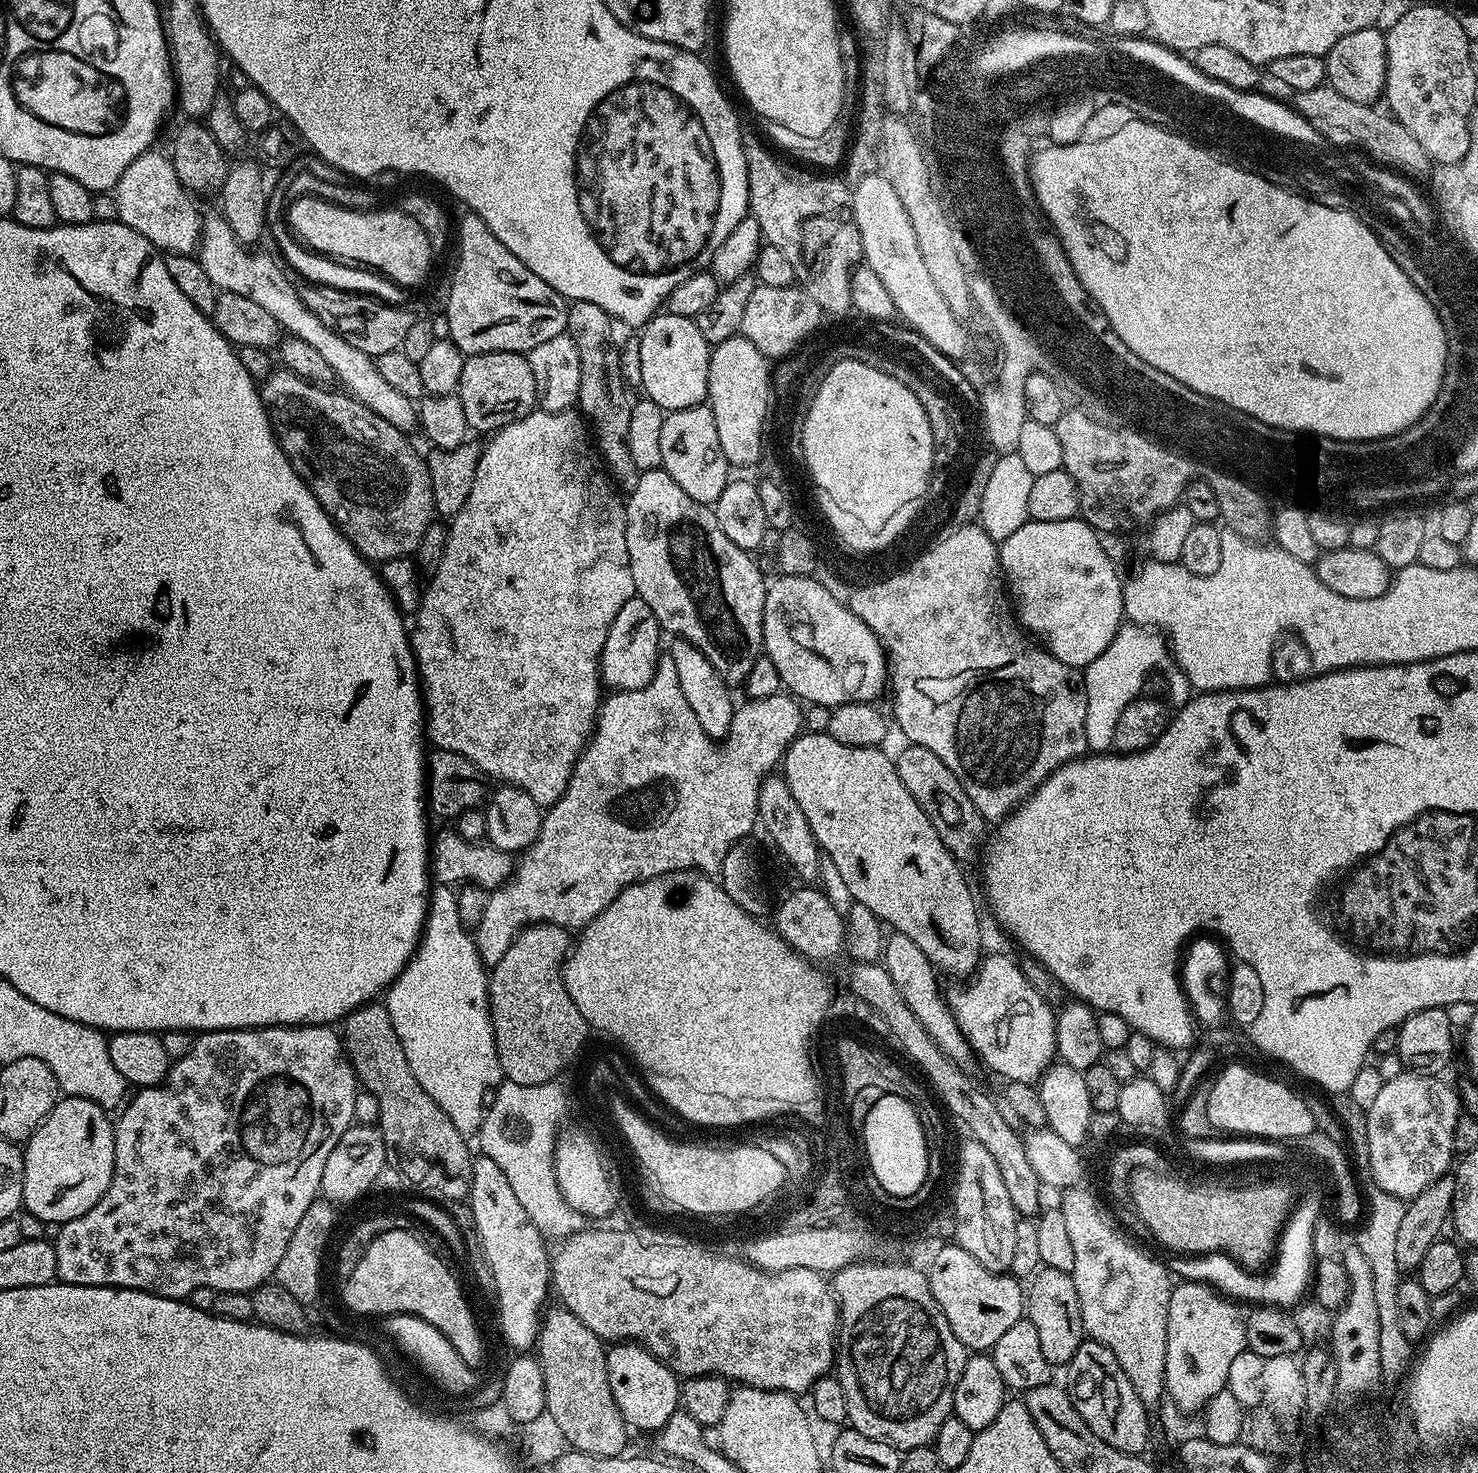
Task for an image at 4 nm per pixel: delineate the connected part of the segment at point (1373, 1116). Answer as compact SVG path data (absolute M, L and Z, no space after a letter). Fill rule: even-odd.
M1406 1070L1399 1074L1398 1078L1384 1082L1382 1090L1378 1090L1378 1098L1374 1098L1372 1105L1366 1109L1369 1128L1369 1162L1366 1167L1367 1171L1372 1171L1372 1180L1376 1183L1375 1187L1379 1191L1389 1192L1392 1196L1396 1196L1399 1200L1405 1202L1414 1199L1418 1194L1422 1194L1422 1190L1426 1190L1426 1186L1438 1182L1438 1178L1449 1175L1450 1169L1454 1164L1454 1122L1458 1122L1458 1118L1462 1114L1462 1101L1457 1089L1455 1087L1452 1089L1446 1081L1440 1079L1444 1078L1439 1075L1426 1076L1422 1072Z

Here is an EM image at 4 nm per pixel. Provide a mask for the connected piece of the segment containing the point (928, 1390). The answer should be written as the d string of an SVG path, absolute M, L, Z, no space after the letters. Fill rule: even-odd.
M866 1262L861 1267L851 1264L835 1273L831 1286L832 1291L836 1294L836 1307L840 1309L834 1372L839 1379L842 1390L846 1393L847 1423L854 1430L858 1430L858 1434L866 1434L866 1438L874 1438L874 1442L886 1442L897 1448L902 1454L910 1451L911 1448L931 1445L938 1434L938 1426L942 1426L942 1422L946 1422L946 1418L952 1415L954 1386L958 1386L958 1378L962 1374L964 1363L968 1360L970 1352L962 1342L958 1342L954 1330L950 1330L950 1322L946 1322L946 1314L942 1314L942 1310L928 1285L928 1278L921 1275L890 1276L888 1270L884 1270L883 1266Z

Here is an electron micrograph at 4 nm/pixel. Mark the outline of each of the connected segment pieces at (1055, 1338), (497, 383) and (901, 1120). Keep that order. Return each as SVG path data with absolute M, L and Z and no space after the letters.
M1041 1267L1031 1277L1026 1288L1026 1318L1034 1322L1034 1330L1038 1330L1038 1339L1046 1362L1053 1366L1067 1366L1074 1358L1078 1346L1086 1339L1078 1290L1074 1290L1072 1273Z
M483 352L468 356L462 366L458 395L469 429L473 433L491 434L510 422L518 422L518 418L526 418L526 414L537 407L534 370L530 370L527 355L518 352Z
M885 1095L879 1097L874 1106L870 1107L869 1114L866 1115L866 1126L864 1137L866 1138L866 1148L869 1150L870 1170L877 1176L878 1183L894 1196L910 1196L916 1193L916 1188L927 1176L928 1150L926 1135L926 1125L920 1121L920 1116L916 1113L916 1108L911 1099L906 1096Z

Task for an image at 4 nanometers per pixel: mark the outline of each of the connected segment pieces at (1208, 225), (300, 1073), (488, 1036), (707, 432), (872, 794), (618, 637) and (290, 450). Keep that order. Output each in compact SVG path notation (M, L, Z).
M1157 125L1134 126L1128 128L1119 137L1112 136L1112 141L1108 144L1099 144L1099 146L1091 138L1084 138L1080 141L1082 141L1081 144L1056 144L1053 148L1044 149L1041 147L1032 156L1030 175L1033 193L1044 220L1056 233L1061 246L1064 247L1064 253L1068 256L1074 274L1082 282L1082 286L1088 291L1090 298L1106 314L1110 324L1115 327L1118 338L1122 338L1126 342L1126 346L1132 348L1134 354L1138 354L1142 358L1142 362L1150 362L1156 370L1171 374L1178 382L1182 382L1186 386L1189 384L1198 386L1200 392L1224 392L1224 400L1240 400L1240 412L1253 421L1261 420L1262 423L1269 424L1272 428L1285 428L1288 432L1310 432L1306 434L1311 434L1316 438L1328 437L1334 440L1386 439L1388 436L1394 436L1405 431L1423 418L1424 413L1435 402L1443 384L1444 368L1448 362L1447 330L1444 329L1439 314L1435 312L1434 306L1427 300L1426 295L1422 294L1418 286L1406 276L1403 270L1399 268L1398 263L1392 260L1390 254L1384 248L1383 242L1363 223L1359 215L1340 206L1339 208L1331 208L1328 204L1319 204L1319 199L1309 198L1307 195L1297 194L1295 191L1272 184L1266 178L1259 176L1258 173L1248 172L1219 155L1213 154L1207 147L1197 146L1193 141L1186 144L1177 142L1165 127L1157 127Z
M297 1024L286 1028L257 1028L255 1030L236 1028L232 1032L201 1032L193 1040L196 1041L189 1046L188 1052L182 1053L177 1060L175 1057L171 1061L168 1075L164 1077L161 1084L156 1084L153 1088L139 1089L135 1093L137 1096L133 1100L131 1097L123 1105L122 1111L119 1113L121 1116L115 1117L114 1174L110 1178L110 1186L106 1190L106 1194L102 1194L102 1198L94 1206L90 1206L90 1210L86 1210L86 1214L59 1225L57 1232L60 1233L54 1237L56 1257L58 1258L56 1274L63 1283L98 1286L99 1288L133 1288L139 1292L149 1292L155 1296L165 1296L171 1300L184 1300L194 1290L198 1290L198 1286L210 1286L217 1294L221 1292L244 1292L251 1294L255 1288L269 1283L275 1277L278 1270L278 1262L282 1262L282 1254L286 1254L286 1242L290 1242L290 1237L293 1236L294 1230L298 1230L298 1222L301 1220L302 1214L306 1214L306 1210L310 1210L310 1206L318 1199L320 1183L322 1182L322 1166L326 1166L326 1158L330 1158L330 1150L334 1150L334 1146L338 1146L338 1138L342 1138L342 1134L346 1134L346 1130L352 1127L357 1119L356 1088L358 1092L358 1081L356 1072L352 1068L352 1061L348 1059L344 1051L337 1029L322 1024Z
M451 887L431 889L420 943L398 978L388 985L386 1007L418 1086L454 1122L454 1130L472 1138L479 1133L486 1101L501 1083L502 1073L492 1025L490 976L484 973L485 961L473 933L459 917L456 898Z
M707 403L695 404L677 412L669 412L662 422L662 468L694 498L694 502L715 505L716 499L726 490L730 479L730 465L726 454L722 454L722 442L718 442L718 425L714 422L714 414Z
M805 731L797 736L788 745L788 749L785 750L782 761L782 775L786 786L790 786L790 794L794 794L794 802L798 802L802 814L806 814L806 822L810 822L810 830L814 834L816 843L820 845L823 855L828 857L830 862L837 867L838 873L846 882L846 889L849 890L855 903L870 906L870 910L874 910L877 918L889 929L906 934L906 938L911 938L922 950L922 954L926 954L926 958L933 968L941 973L949 972L952 976L971 977L979 968L982 959L982 951L980 952L980 916L976 913L976 900L972 897L972 888L968 885L963 870L960 869L963 868L961 861L957 860L950 849L942 842L934 822L930 822L930 818L926 818L922 806L918 806L918 802L914 802L914 794L910 794L910 790L906 790L906 782L902 782L902 778L898 778L895 759L891 755L888 757L883 752L884 750L880 746L843 744L841 740L834 739L827 732Z
M633 595L614 614L614 622L610 622L610 630L606 634L606 642L600 655L600 678L609 689L618 692L642 690L650 683L656 673L656 663L660 660L660 636L662 629L658 618L654 618L654 610L642 602L642 598Z
M273 370L259 385L259 389L260 400L264 404L268 421L272 423L272 431L276 433L276 438L280 441L280 449L288 455L288 461L292 463L294 470L308 483L308 489L314 494L314 498L318 498L318 502L326 510L328 517L334 521L340 533L356 547L356 551L369 562L383 562L390 558L412 556L418 542L422 542L422 534L426 534L426 526L430 526L434 519L434 494L430 486L430 474L425 457L416 453L415 446L408 441L409 437L354 397L340 390L327 392L329 390L327 387L313 384L311 380L304 380L301 376L295 376L287 370Z

